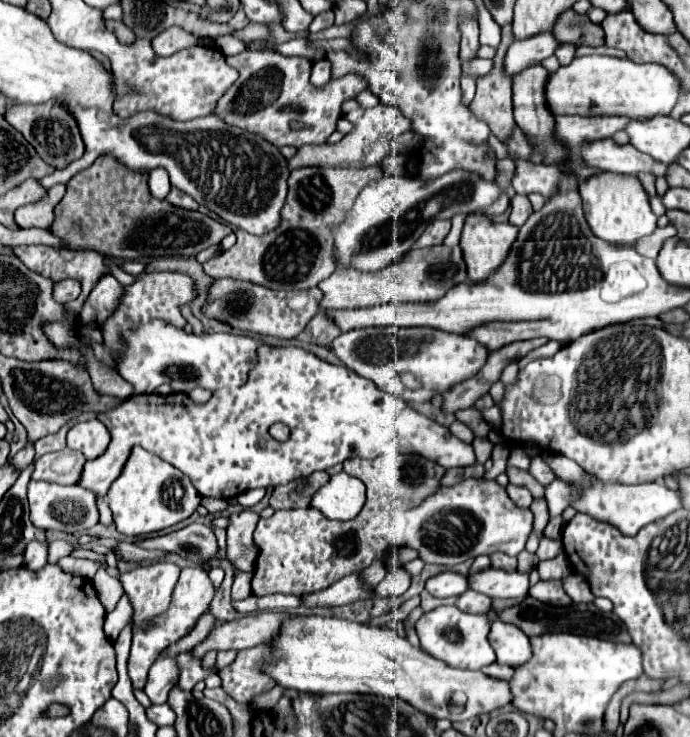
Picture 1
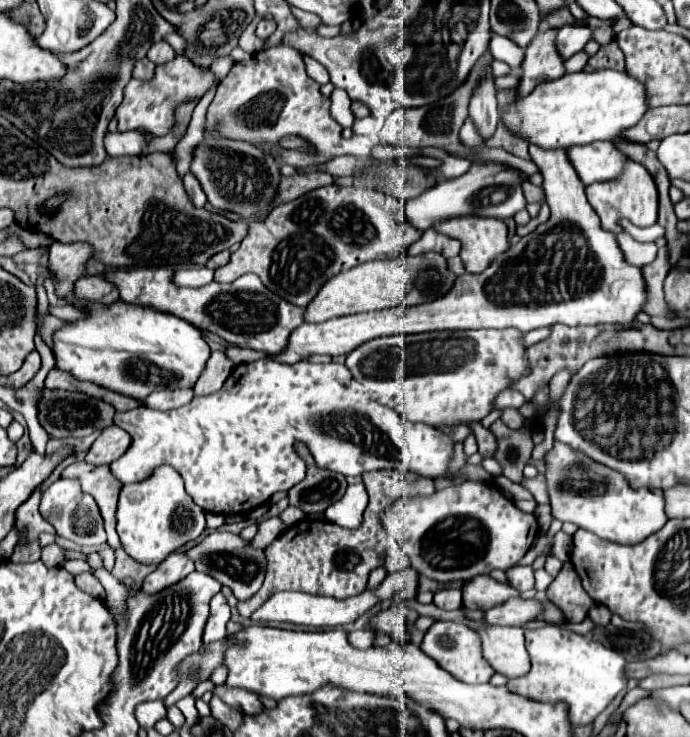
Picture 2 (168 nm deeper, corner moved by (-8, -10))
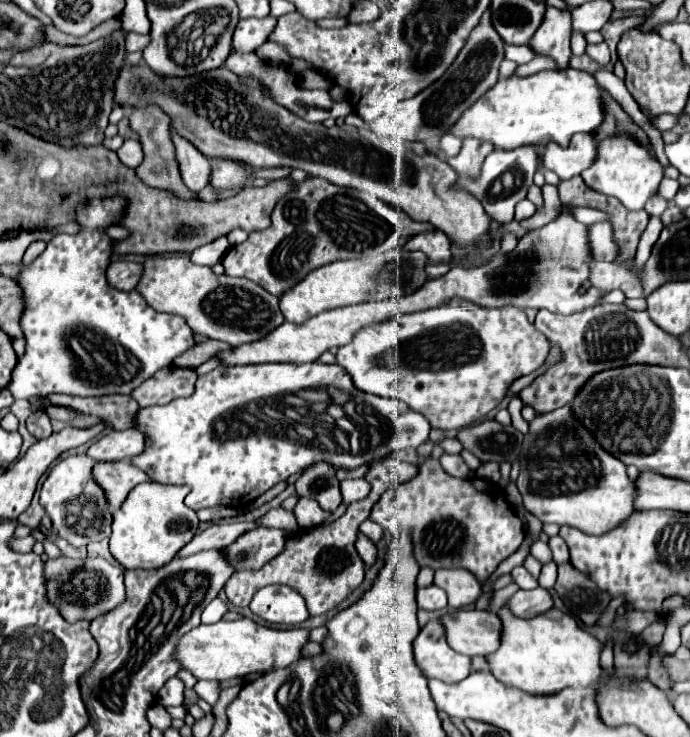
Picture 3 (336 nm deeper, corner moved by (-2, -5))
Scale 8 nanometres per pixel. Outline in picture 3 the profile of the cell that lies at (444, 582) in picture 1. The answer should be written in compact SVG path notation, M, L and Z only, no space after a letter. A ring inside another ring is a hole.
M436 585L418 589L416 601L418 601L418 607L426 609L426 611L438 611L438 609L444 609L448 605L446 593L440 587L436 587Z

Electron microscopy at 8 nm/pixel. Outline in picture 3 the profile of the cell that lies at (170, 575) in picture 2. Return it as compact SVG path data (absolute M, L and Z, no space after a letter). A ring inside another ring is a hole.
M224 521L224 523L214 523L214 525L210 525L206 531L198 533L176 557L186 557L186 555L192 555L192 553L204 551L204 549L228 547L228 545L232 545L232 541L236 541L240 535L244 535L246 531L252 531L252 529L256 529L256 527L258 527L256 521L244 521L244 523Z

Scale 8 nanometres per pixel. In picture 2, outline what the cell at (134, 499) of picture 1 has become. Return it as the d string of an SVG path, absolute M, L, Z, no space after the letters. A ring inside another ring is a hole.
M158 466L148 478L134 484L124 484L118 496L116 532L124 550L138 562L158 564L170 552L198 538L206 528L204 510L186 494L182 476L172 466Z

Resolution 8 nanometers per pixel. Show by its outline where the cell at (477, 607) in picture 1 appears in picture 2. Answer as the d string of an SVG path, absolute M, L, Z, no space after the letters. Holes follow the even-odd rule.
M512 598L510 602L502 604L502 606L494 606L490 610L484 612L484 620L488 624L496 624L496 626L522 626L524 622L532 620L538 612L540 612L542 604L532 598L532 600L524 600L524 598Z

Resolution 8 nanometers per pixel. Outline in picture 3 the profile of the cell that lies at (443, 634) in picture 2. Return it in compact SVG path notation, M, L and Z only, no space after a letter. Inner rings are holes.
M430 621L422 627L414 641L414 661L426 679L440 679L448 685L460 683L472 671L470 657L448 649L444 627L438 621Z

